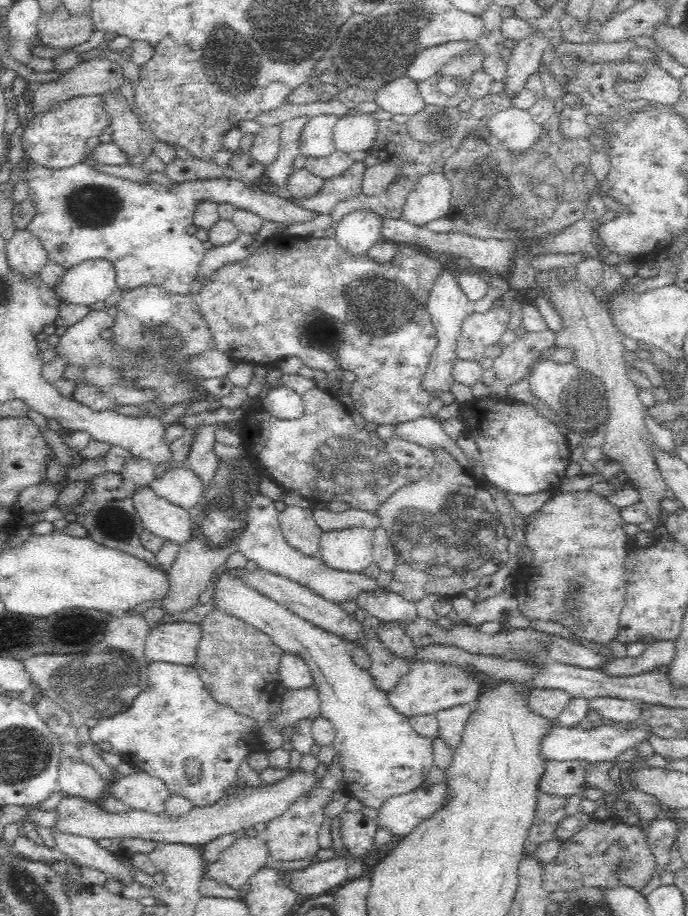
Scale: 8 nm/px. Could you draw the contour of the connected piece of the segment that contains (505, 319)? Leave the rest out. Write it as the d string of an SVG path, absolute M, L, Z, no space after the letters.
M493 305L486 313L472 312L461 322L456 336L456 358L480 364L484 350L500 341L510 319L507 309Z

